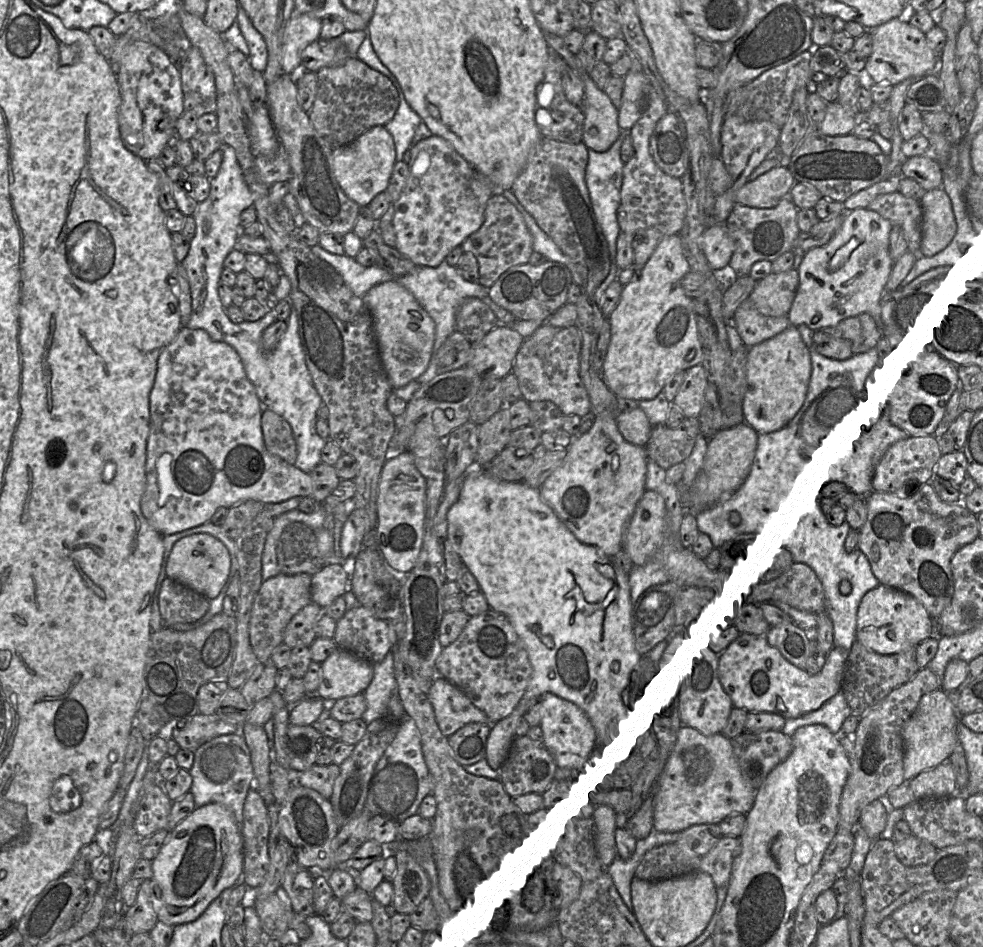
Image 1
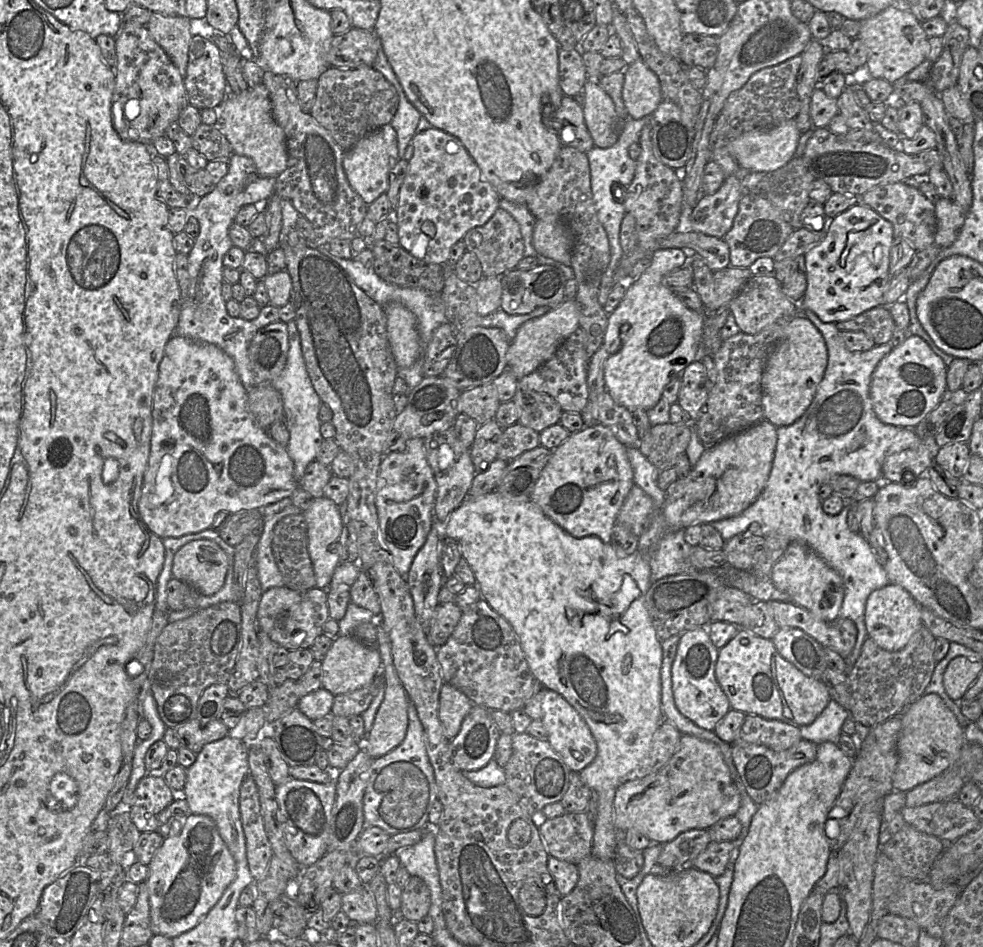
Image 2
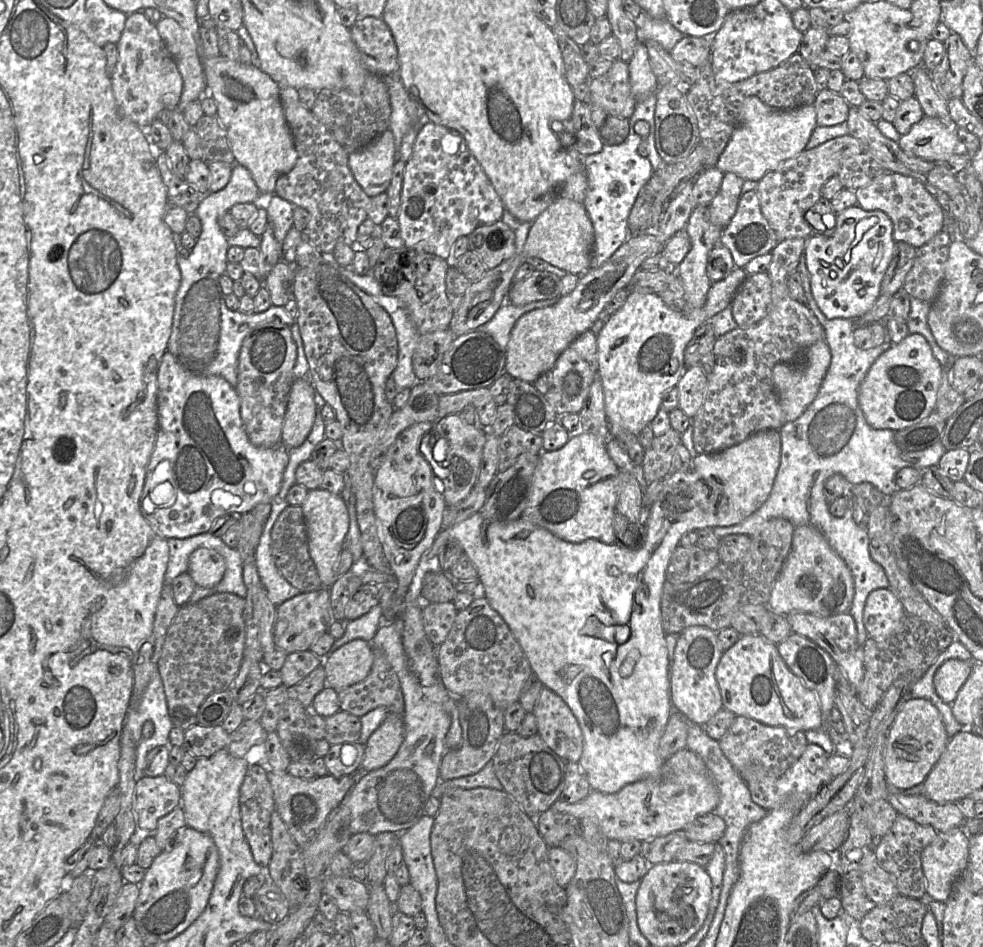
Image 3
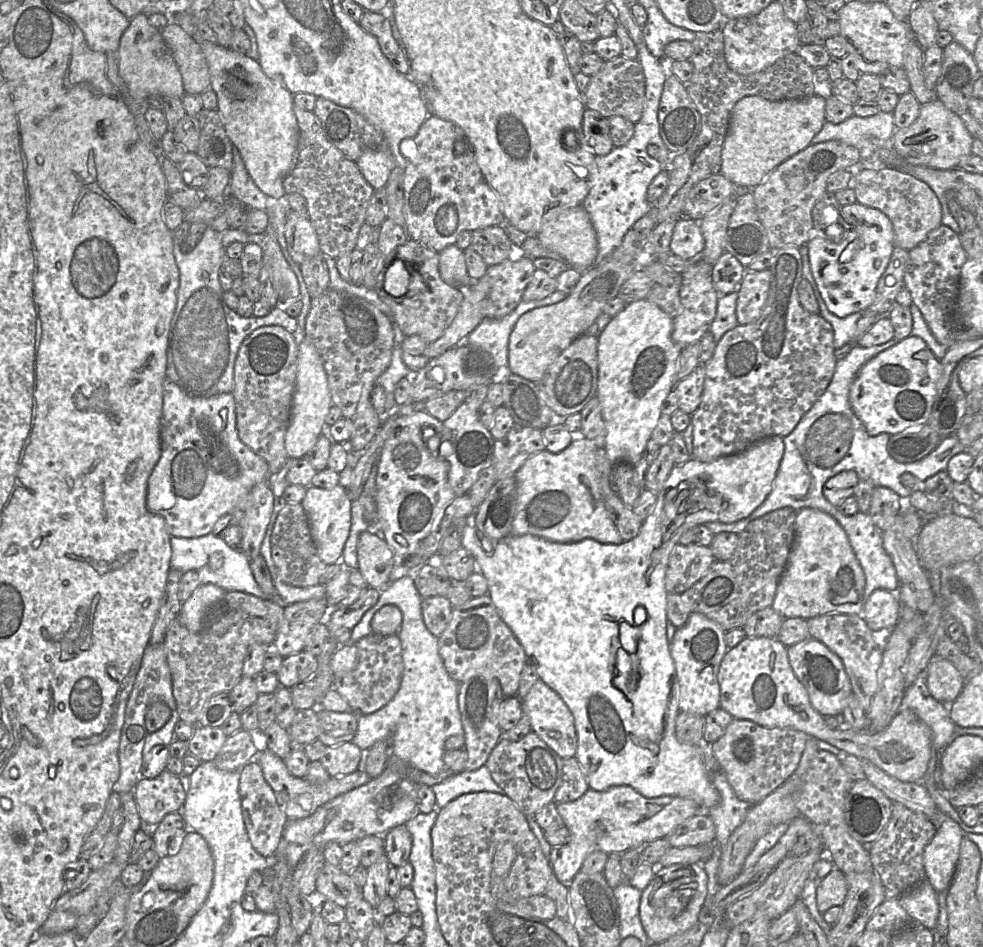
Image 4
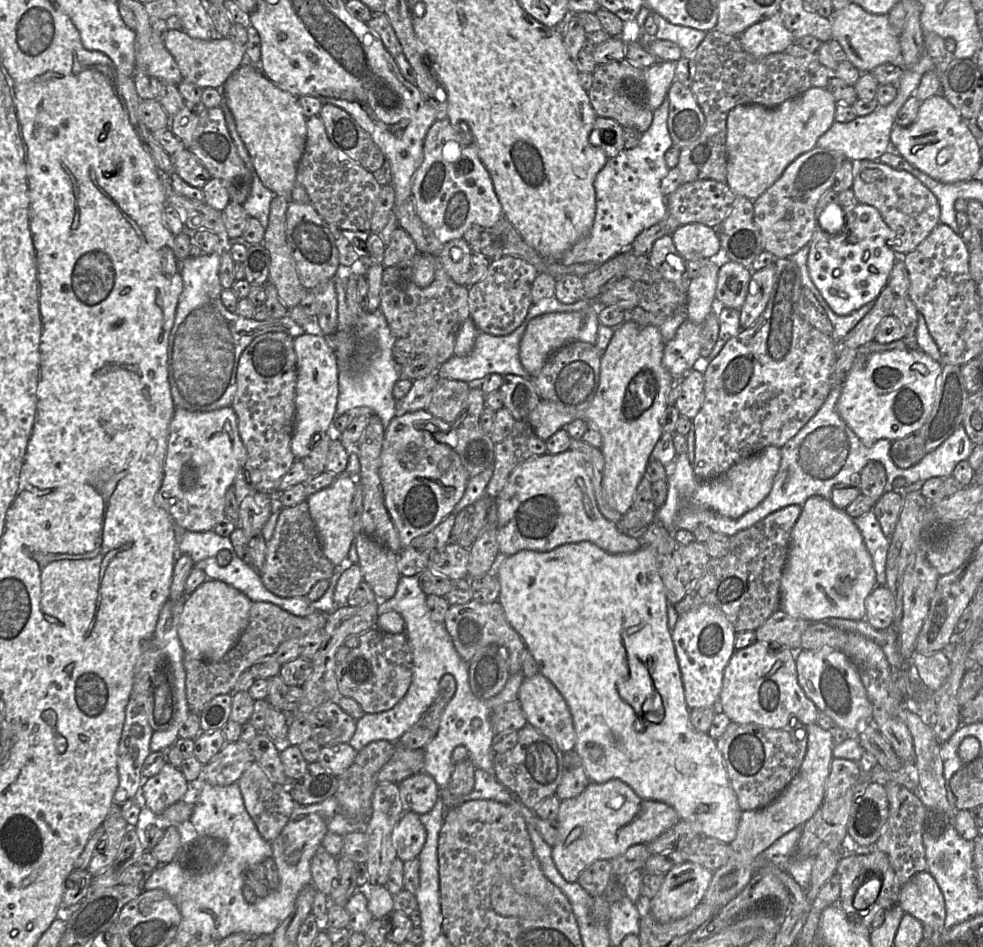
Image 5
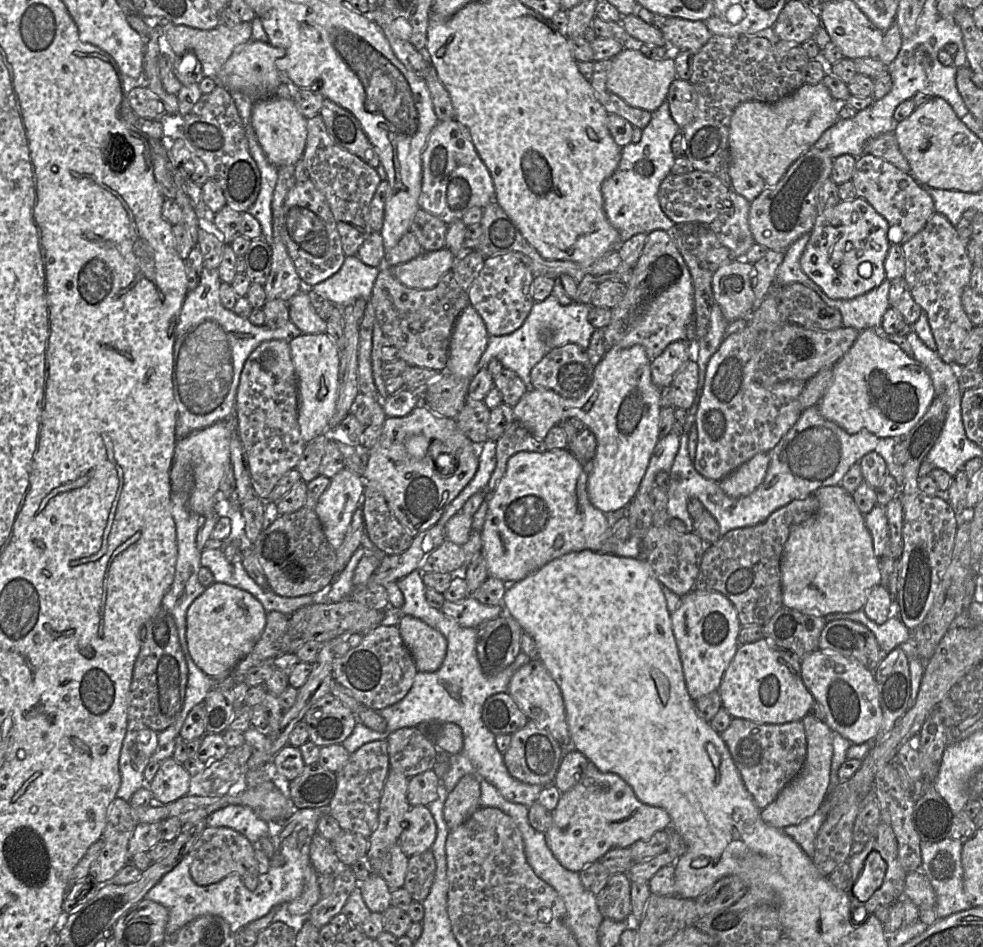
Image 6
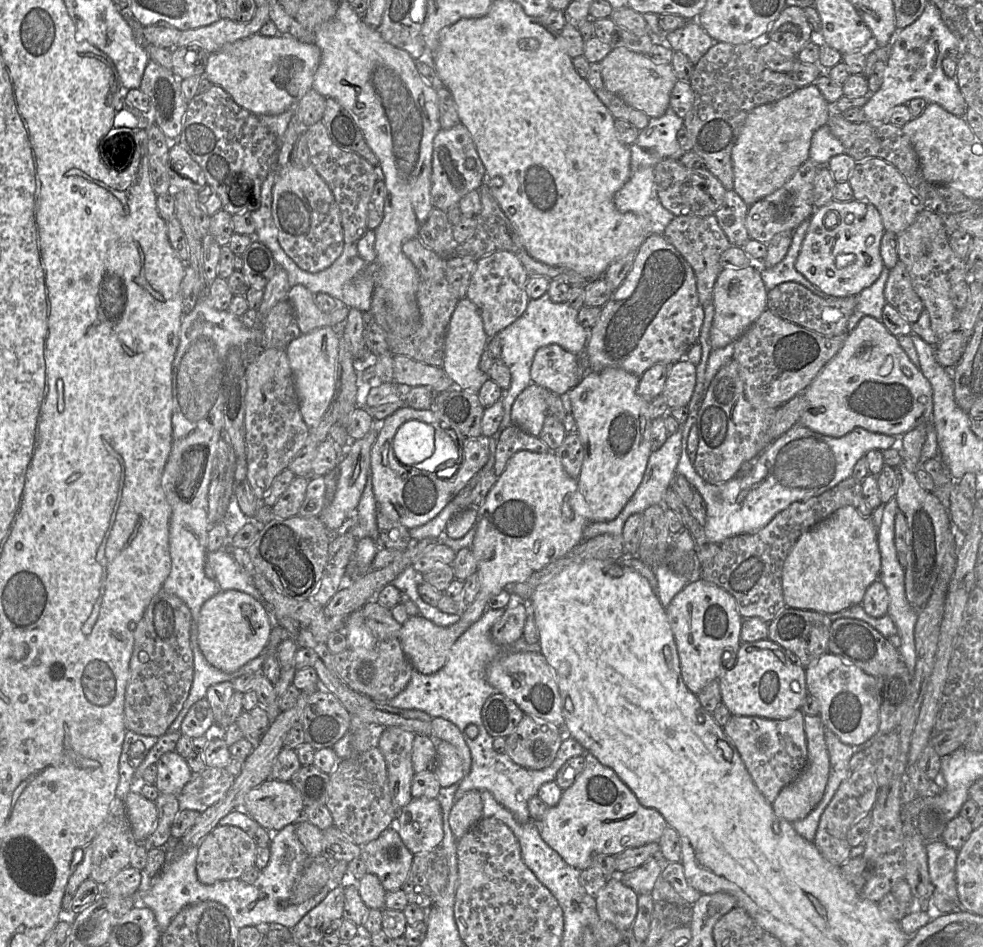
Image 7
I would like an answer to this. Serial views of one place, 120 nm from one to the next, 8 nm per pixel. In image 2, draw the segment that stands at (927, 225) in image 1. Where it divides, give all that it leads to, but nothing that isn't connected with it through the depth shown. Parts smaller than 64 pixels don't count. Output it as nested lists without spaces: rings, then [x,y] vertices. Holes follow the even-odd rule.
[[[941,198],[935,204],[936,244],[941,249],[952,246],[964,226],[966,212],[953,200]]]

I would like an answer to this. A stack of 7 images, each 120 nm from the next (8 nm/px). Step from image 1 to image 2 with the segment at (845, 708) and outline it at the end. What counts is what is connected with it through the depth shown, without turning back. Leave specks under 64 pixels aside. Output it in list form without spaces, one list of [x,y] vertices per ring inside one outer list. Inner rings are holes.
[[[830,699],[812,723],[798,728],[803,739],[817,745],[826,741],[838,744],[842,724],[849,717],[851,715],[848,710]]]

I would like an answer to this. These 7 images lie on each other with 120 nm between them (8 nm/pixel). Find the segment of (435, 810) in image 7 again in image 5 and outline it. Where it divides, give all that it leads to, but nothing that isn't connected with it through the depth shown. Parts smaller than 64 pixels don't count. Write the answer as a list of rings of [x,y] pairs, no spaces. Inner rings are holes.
[[[406,811],[392,832],[392,843],[396,849],[397,858],[407,862],[418,857],[426,838],[426,829],[419,815]]]

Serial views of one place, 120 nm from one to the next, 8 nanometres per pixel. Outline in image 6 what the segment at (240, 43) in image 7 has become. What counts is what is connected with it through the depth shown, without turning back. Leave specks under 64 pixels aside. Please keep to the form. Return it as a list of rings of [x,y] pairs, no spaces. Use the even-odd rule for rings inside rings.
[[[250,39],[234,49],[214,80],[217,80],[217,85],[225,87],[228,91],[249,94],[253,100],[272,96],[273,91],[282,83],[291,84],[287,76],[281,73],[275,65],[275,61],[284,56],[284,49],[273,47],[268,42],[264,43]]]

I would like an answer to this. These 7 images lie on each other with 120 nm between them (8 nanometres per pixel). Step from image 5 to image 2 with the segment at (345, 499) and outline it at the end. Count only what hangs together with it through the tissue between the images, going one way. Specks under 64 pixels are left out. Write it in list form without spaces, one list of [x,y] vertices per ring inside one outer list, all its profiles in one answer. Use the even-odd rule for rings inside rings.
[[[326,496],[314,498],[304,510],[308,527],[308,552],[316,577],[316,587],[329,589],[336,567],[340,564],[339,538],[344,526],[339,506]]]

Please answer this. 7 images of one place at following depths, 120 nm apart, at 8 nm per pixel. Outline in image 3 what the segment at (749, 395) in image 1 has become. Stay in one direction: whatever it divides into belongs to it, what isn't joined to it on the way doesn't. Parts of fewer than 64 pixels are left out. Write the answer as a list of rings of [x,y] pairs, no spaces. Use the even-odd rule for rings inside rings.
[[[823,339],[815,342],[806,350],[802,364],[777,363],[773,367],[772,380],[775,393],[787,422],[795,421],[815,399],[830,363],[830,348]]]

